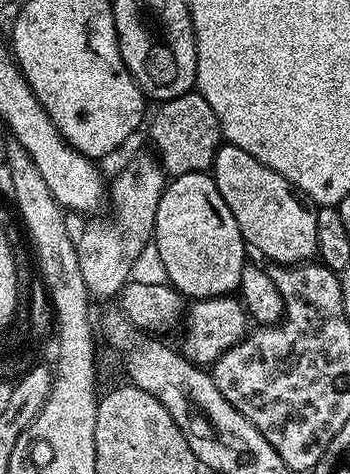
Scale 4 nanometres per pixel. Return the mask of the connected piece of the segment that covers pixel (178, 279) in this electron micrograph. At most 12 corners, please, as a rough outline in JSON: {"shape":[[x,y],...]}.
{"shape":[[207,171],[157,205],[166,282],[191,301],[238,292],[249,247]]}

